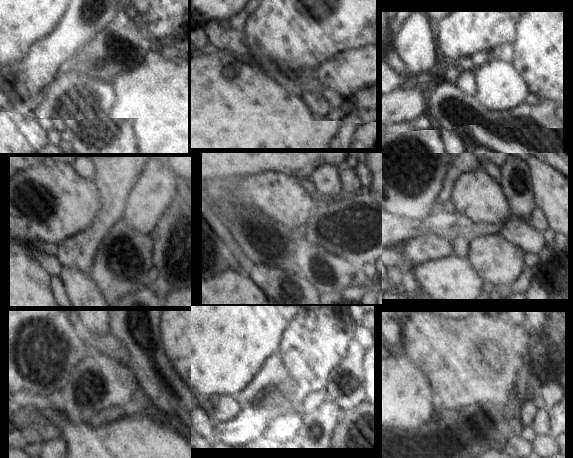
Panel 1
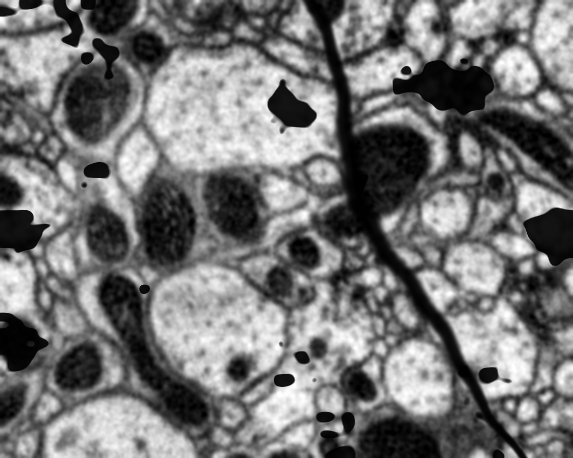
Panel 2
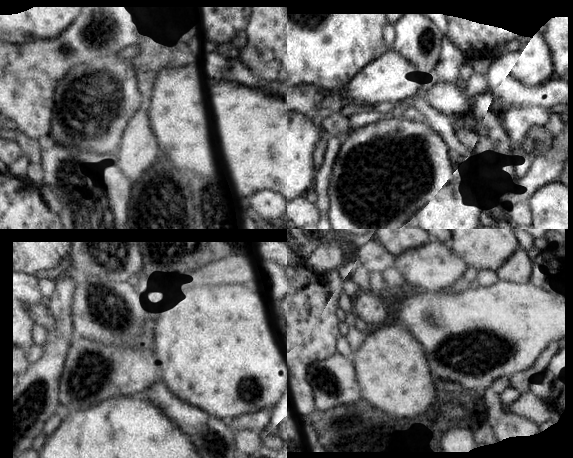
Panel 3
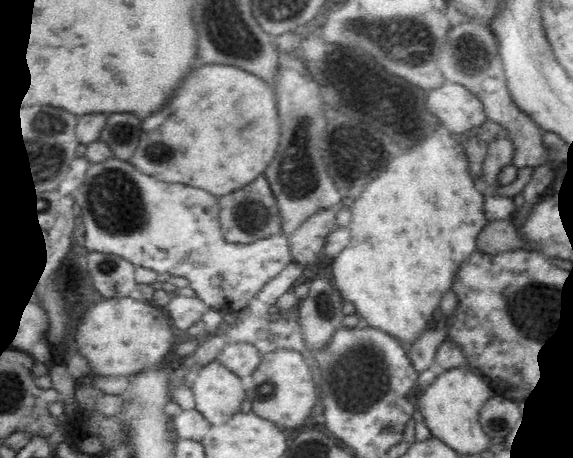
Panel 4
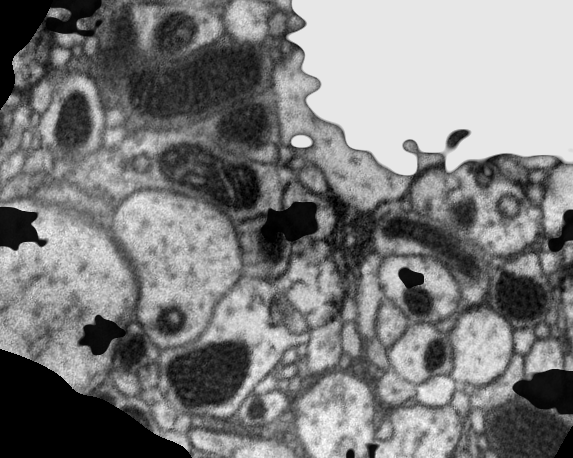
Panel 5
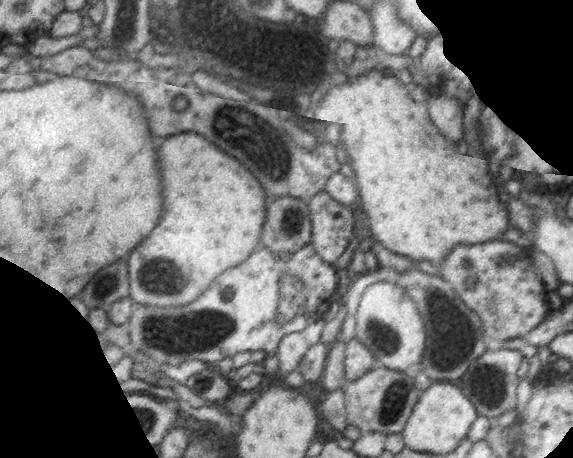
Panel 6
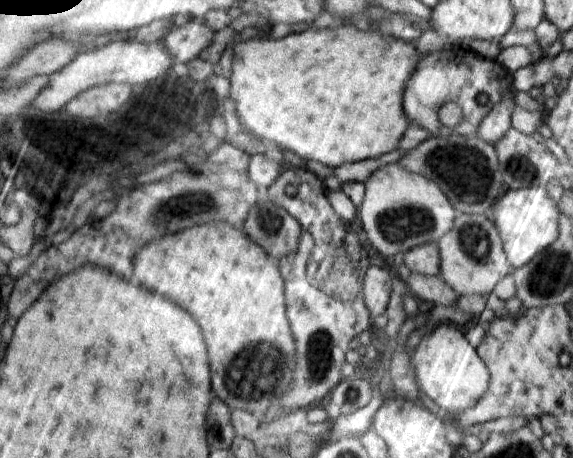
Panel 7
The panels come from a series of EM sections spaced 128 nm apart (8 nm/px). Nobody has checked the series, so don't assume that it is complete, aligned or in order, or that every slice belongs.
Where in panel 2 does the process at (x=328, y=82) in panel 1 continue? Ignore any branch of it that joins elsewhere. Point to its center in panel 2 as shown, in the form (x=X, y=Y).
(x=387, y=68)

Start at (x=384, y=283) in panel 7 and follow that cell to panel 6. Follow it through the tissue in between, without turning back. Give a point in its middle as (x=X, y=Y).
(x=292, y=348)

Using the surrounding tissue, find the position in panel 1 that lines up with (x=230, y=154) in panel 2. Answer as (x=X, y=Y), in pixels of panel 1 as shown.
(x=241, y=158)

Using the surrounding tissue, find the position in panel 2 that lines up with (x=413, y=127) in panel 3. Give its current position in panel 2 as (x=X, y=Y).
(x=420, y=108)

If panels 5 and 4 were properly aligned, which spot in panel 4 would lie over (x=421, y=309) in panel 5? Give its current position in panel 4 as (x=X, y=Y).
(x=262, y=383)

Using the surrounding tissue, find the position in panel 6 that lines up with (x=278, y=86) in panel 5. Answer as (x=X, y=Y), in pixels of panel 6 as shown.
(x=321, y=93)

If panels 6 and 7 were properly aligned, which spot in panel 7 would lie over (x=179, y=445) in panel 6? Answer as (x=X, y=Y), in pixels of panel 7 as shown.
(x=388, y=454)

